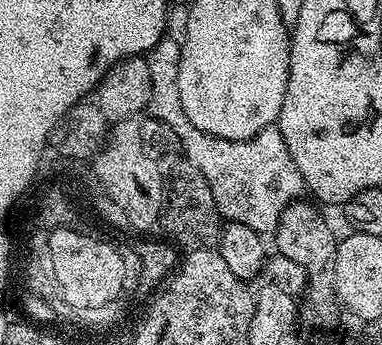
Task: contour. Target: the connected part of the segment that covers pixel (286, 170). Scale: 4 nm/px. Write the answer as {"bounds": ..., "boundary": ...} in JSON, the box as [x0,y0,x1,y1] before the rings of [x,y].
{"bounds":[146,35,306,235],"boundary":[[[166,35],[146,54],[150,67],[147,112],[180,140],[183,156],[200,172],[202,179],[210,183],[216,210],[225,222],[237,221],[261,235],[275,234],[282,211],[286,211],[293,201],[301,200],[306,193],[302,171],[298,171],[290,147],[286,147],[286,139],[282,139],[276,127],[258,131],[258,135],[245,141],[231,141],[198,131],[198,127],[186,119],[182,98],[178,95],[180,47],[177,38],[175,41],[172,35]]]}

